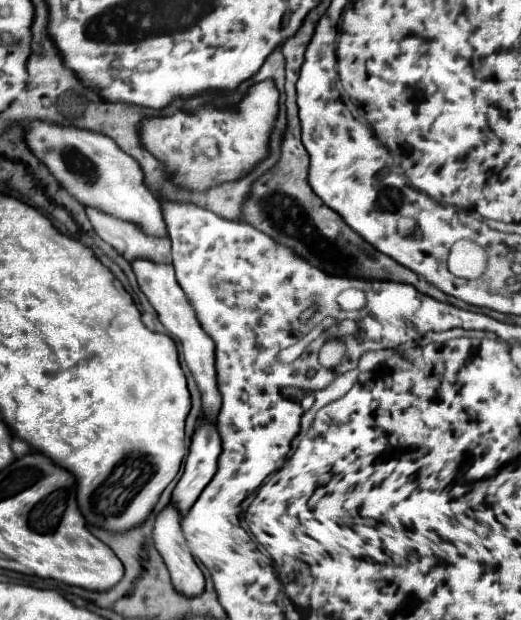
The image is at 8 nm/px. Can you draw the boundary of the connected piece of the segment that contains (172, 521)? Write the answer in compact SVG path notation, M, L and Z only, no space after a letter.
M172 505L160 511L154 519L154 545L160 551L178 593L184 593L184 597L204 593L204 575L196 565L188 543L184 541L180 513Z

